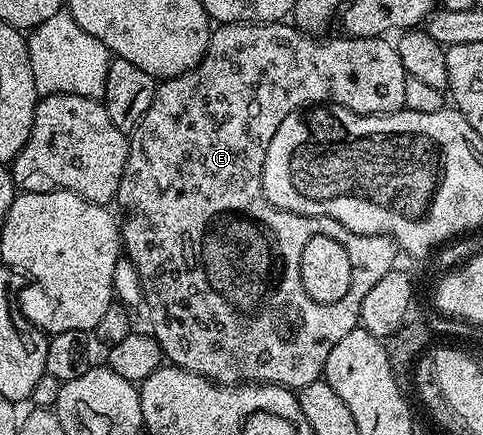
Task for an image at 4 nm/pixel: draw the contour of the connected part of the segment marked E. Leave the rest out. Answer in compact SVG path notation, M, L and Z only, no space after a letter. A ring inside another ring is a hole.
M284 21L279 22L227 22L218 25L216 29L209 35L209 43L205 49L203 60L195 68L191 68L187 72L183 72L183 76L175 76L174 78L164 79L158 85L155 92L155 100L151 100L151 108L147 108L147 112L143 112L143 120L139 120L139 124L128 135L129 151L127 152L127 164L123 168L123 176L121 183L117 189L116 205L119 207L123 217L120 219L119 225L121 228L121 236L127 236L127 226L131 222L131 210L129 210L129 202L147 202L145 194L159 194L159 206L161 206L161 222L167 224L171 220L171 230L169 230L169 238L177 236L177 246L175 246L175 264L173 268L177 270L177 278L179 280L147 280L147 292L141 292L144 309L149 309L149 322L151 333L157 339L161 346L161 353L172 365L183 368L187 372L195 372L204 378L210 378L212 382L219 382L222 386L236 386L238 384L268 384L270 386L285 386L291 391L299 391L307 384L318 381L325 373L325 365L327 364L327 356L331 356L331 348L335 348L335 344L339 344L339 340L343 340L343 336L347 336L347 332L358 329L361 321L361 309L363 308L363 296L367 296L367 292L371 292L371 288L375 288L375 284L379 284L379 280L383 280L383 276L387 276L387 272L391 272L397 265L397 257L399 251L396 242L387 237L385 234L356 234L347 228L343 228L343 224L334 218L308 218L302 214L295 212L287 212L275 208L267 200L267 196L261 187L261 177L263 176L263 160L267 156L267 148L271 144L271 136L275 136L275 132L279 128L279 124L283 124L283 120L287 120L287 116L291 112L300 110L306 106L316 106L318 104L332 104L342 106L356 114L393 114L396 110L405 109L405 97L403 96L404 89L407 88L407 75L403 68L403 60L399 60L399 52L396 45L388 37L382 36L379 38L350 38L348 36L340 36L341 38L327 38L323 42L318 37L312 34L307 34L303 30L297 29L296 25L286 24ZM179 242L195 242L195 262L193 262L193 248L181 248Z

